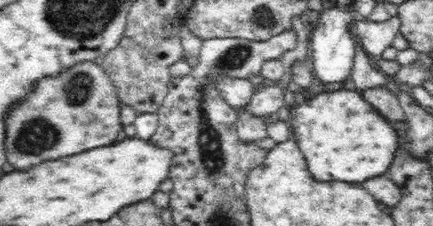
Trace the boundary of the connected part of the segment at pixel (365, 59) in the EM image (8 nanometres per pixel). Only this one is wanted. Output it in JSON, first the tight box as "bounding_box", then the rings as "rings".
{"bounding_box":[350,46,399,95],"rings":[[[360,46],[355,50],[352,68],[350,68],[350,80],[354,83],[356,90],[364,91],[375,87],[386,87],[394,95],[399,90],[399,83],[386,80],[382,72],[374,66],[372,57],[366,54]]]}

